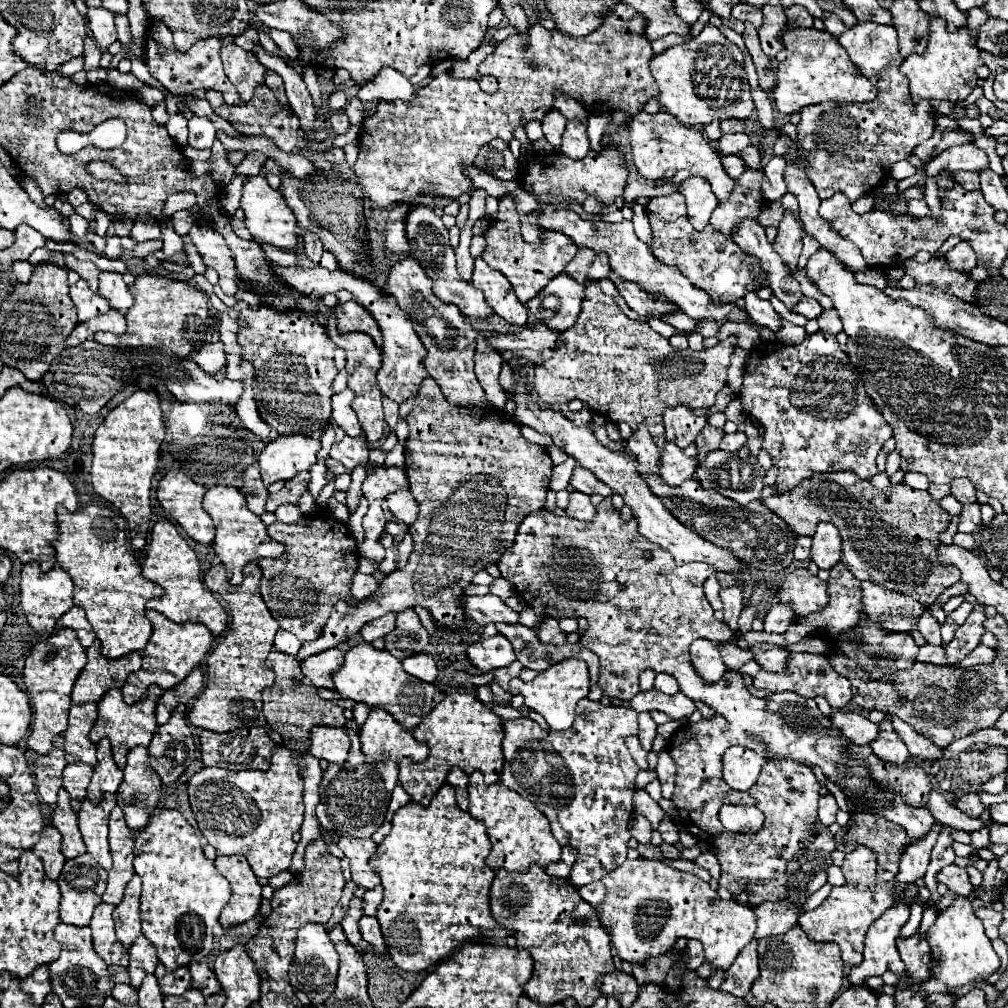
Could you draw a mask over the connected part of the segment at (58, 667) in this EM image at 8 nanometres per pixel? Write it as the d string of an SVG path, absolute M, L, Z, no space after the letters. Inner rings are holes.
M58 629L54 635L50 635L44 641L38 641L32 649L32 653L26 659L24 667L24 685L30 693L30 701L34 707L34 721L32 721L32 733L28 737L28 747L36 753L44 755L54 747L54 737L58 733L66 731L68 725L68 709L72 705L70 693L72 685L80 675L80 669L86 665L86 651L78 641L78 635L74 629Z

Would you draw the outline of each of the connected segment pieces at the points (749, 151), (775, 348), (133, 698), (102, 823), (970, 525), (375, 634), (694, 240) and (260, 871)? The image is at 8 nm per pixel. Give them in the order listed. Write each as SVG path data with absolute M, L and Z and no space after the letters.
M756 145L746 147L746 149L740 153L740 157L744 159L746 167L750 167L750 169L762 169L762 155L760 155L760 149L758 149Z
M822 331L806 335L800 345L786 345L780 341L758 343L750 351L738 399L742 401L746 415L764 429L762 449L772 455L774 465L778 467L778 479L774 483L778 493L790 491L814 471L854 471L860 479L872 479L878 473L876 455L884 441L892 437L892 427L884 421L882 413L868 397L848 355L840 349L834 335L826 335Z
M152 609L146 611L146 617L150 619L154 631L152 631L148 645L142 651L142 669L136 673L130 673L122 687L122 695L124 695L126 703L136 703L146 693L148 685L152 685L152 683L160 685L162 689L172 689L174 685L178 685L182 679L186 679L186 675L190 675L190 671L194 667L198 667L202 663L202 659L210 651L212 639L214 639L206 625L194 625L194 623L178 625L178 623L172 623L170 619L166 619L162 613L152 611Z
M84 801L82 809L78 811L78 825L88 847L88 853L104 867L112 867L112 857L108 842L108 813L94 805L92 801Z
M974 501L974 503L962 505L958 531L962 531L962 533L972 533L972 531L978 529L978 525L982 525L982 519L980 519L980 503Z
M388 613L388 615L380 617L380 619L374 619L374 621L366 623L366 627L362 627L360 635L362 635L364 641L372 643L372 641L376 641L380 637L386 637L390 631L394 631L394 627L396 627L396 615Z
M680 193L652 199L648 203L648 217L654 231L652 253L666 265L686 267L690 283L704 289L712 299L728 303L740 299L750 289L760 289L764 275L758 271L758 263L754 263L754 259L750 259L744 251L738 251L738 245L730 239L712 237L712 227L706 227L702 233L696 231L686 217L686 205Z
M276 745L270 759L272 767L268 771L248 769L248 771L228 771L220 767L204 767L188 781L188 795L194 817L206 841L218 851L218 855L244 855L256 877L274 877L282 871L290 869L292 855L296 851L296 843L292 839L294 833L300 831L304 819L304 767L298 765L296 753L284 745Z

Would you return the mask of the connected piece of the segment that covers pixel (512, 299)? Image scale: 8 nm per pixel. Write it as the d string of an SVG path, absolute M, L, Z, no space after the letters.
M476 257L472 285L484 291L488 305L502 319L506 319L516 327L526 325L526 317L528 317L526 305L520 303L518 297L514 295L514 287L510 285L510 281L498 269L492 269L490 265L486 265L482 257Z

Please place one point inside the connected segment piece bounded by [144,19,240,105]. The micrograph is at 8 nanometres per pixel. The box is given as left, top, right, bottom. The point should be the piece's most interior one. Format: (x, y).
(200, 67)

